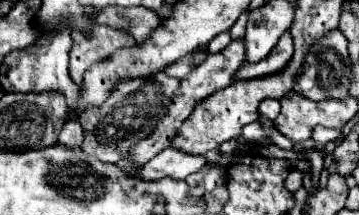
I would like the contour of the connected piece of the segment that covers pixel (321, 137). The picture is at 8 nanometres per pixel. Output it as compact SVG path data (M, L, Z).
M318 125L315 127L312 138L320 145L324 146L332 140L336 140L342 135L342 129L325 128Z

